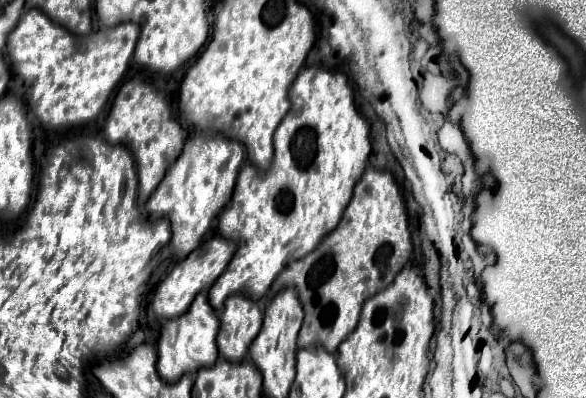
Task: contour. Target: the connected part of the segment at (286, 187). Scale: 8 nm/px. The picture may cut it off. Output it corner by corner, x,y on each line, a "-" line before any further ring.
303,67
289,91
291,111
275,131
275,157
267,171
259,171
253,163
245,163
239,171
235,193
227,203
227,209
219,215
219,233
225,239
239,241
229,267
213,283
209,291
209,303
217,313
223,311
223,301
233,293
245,293
257,301
267,295
275,277
287,267
287,263
311,253
319,241
337,227
351,195
353,185
365,171
367,157
371,153
371,129
369,121
357,111
353,89
347,77
323,67

